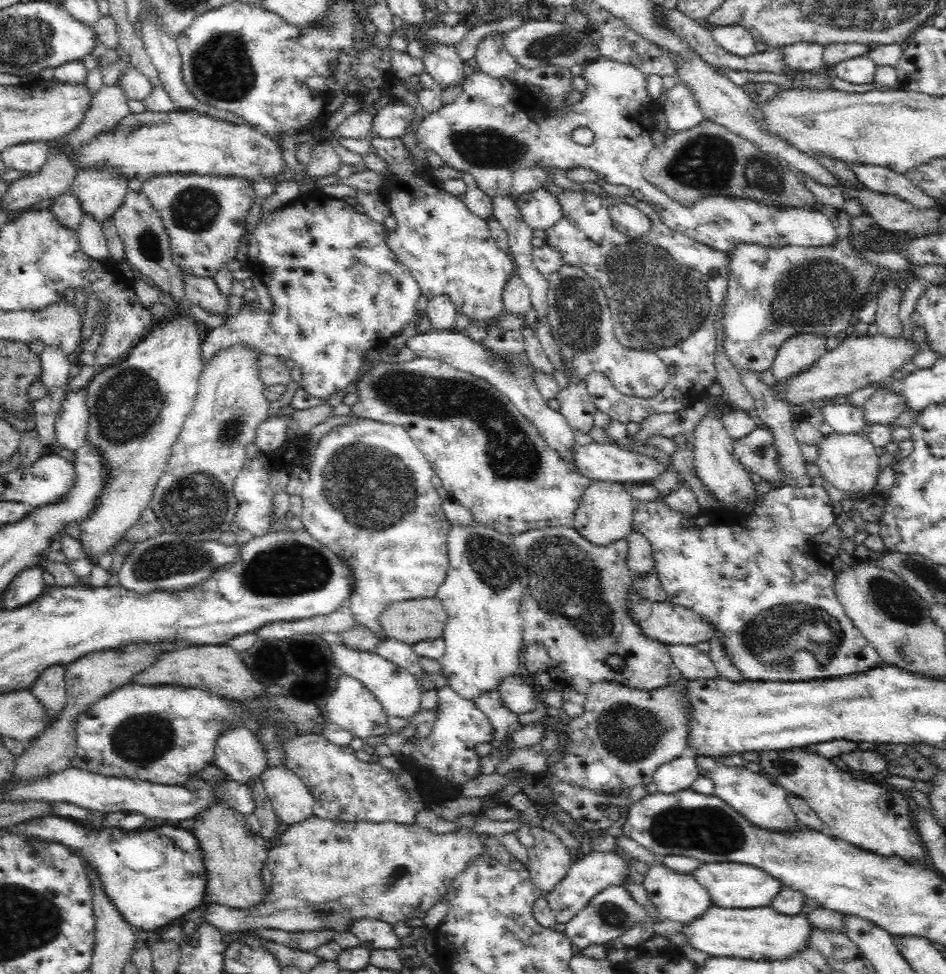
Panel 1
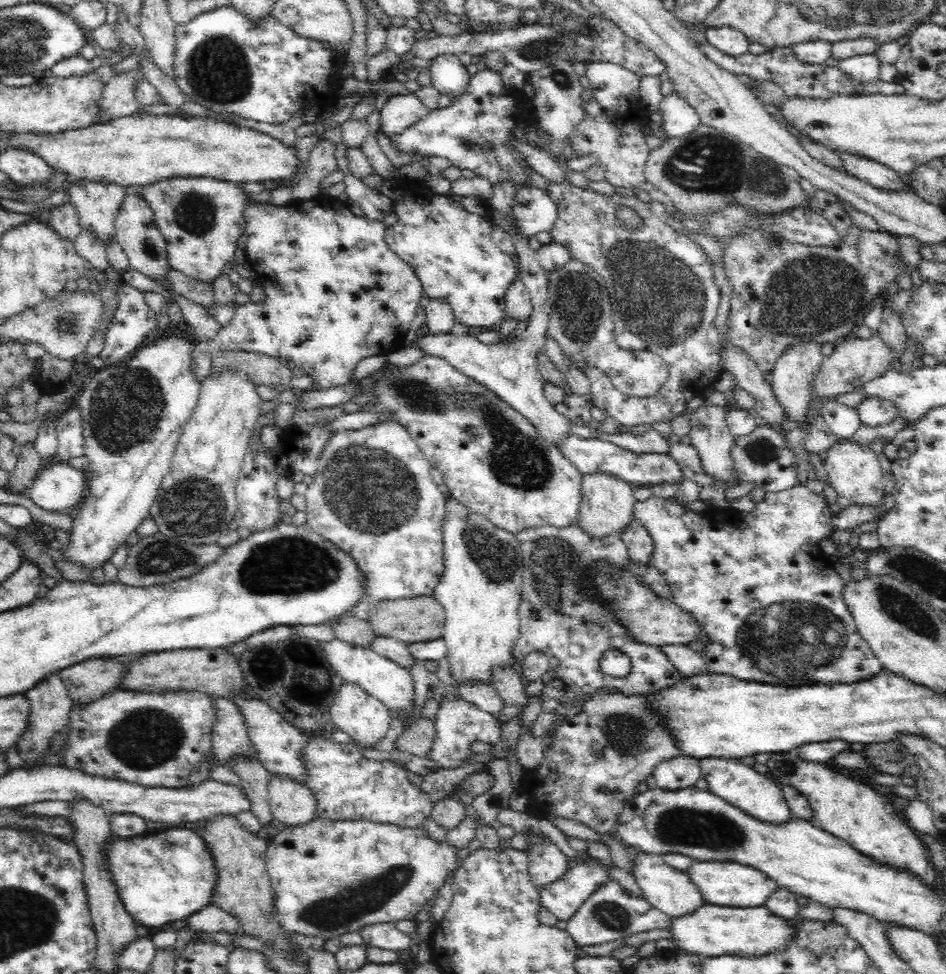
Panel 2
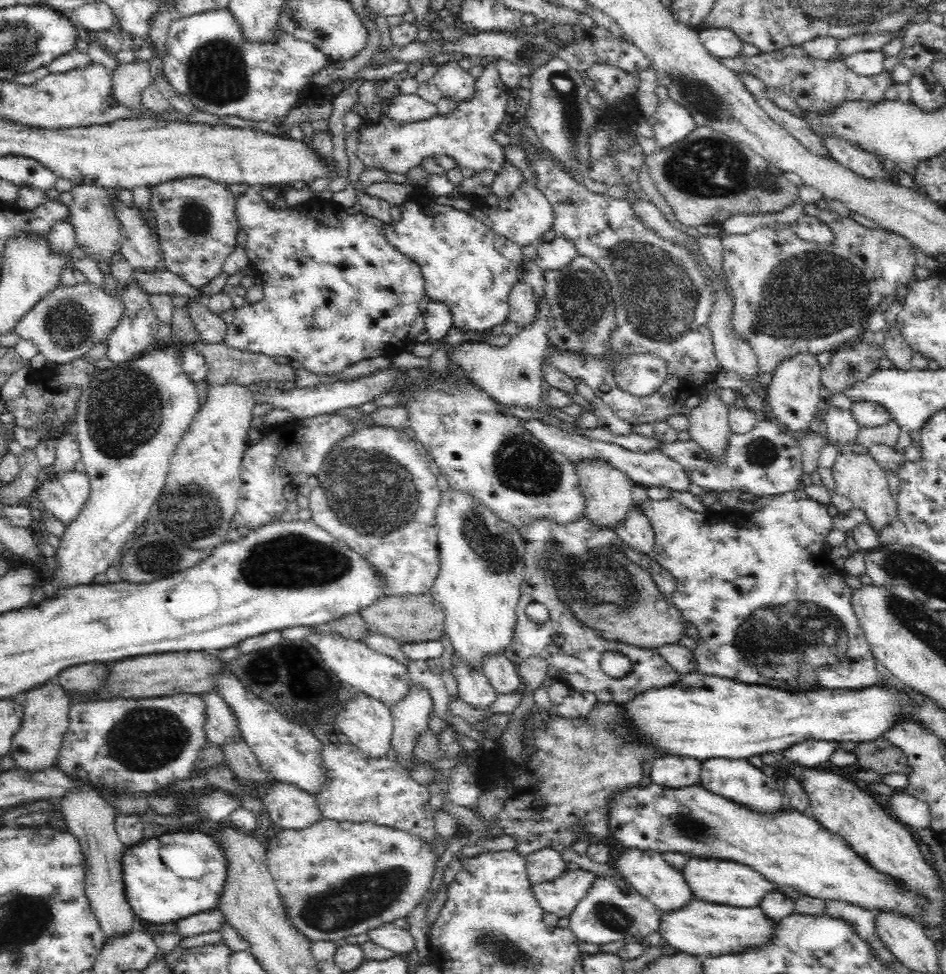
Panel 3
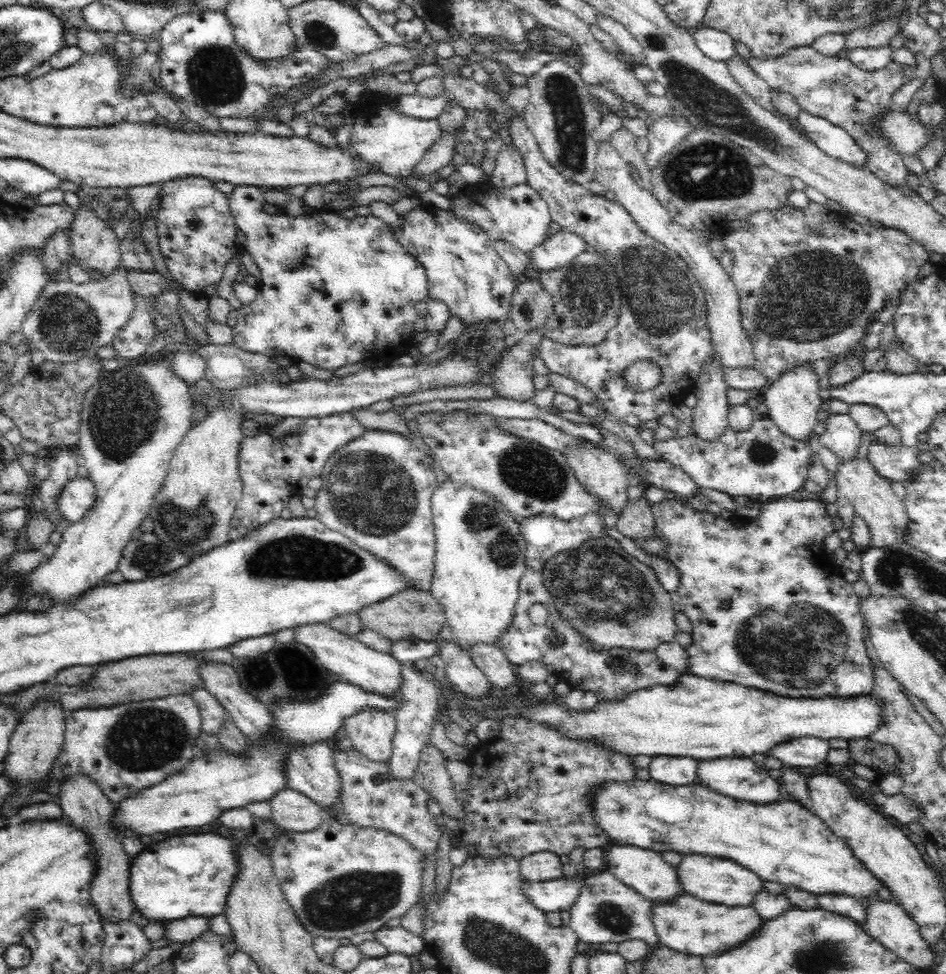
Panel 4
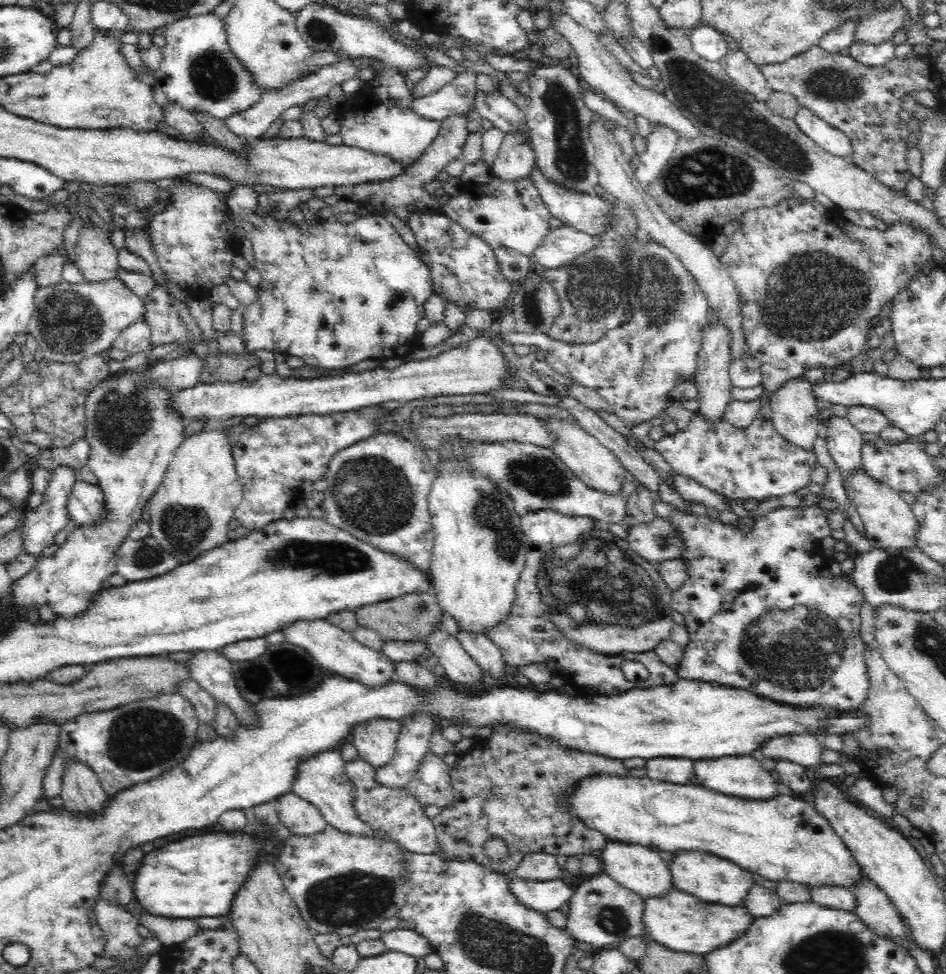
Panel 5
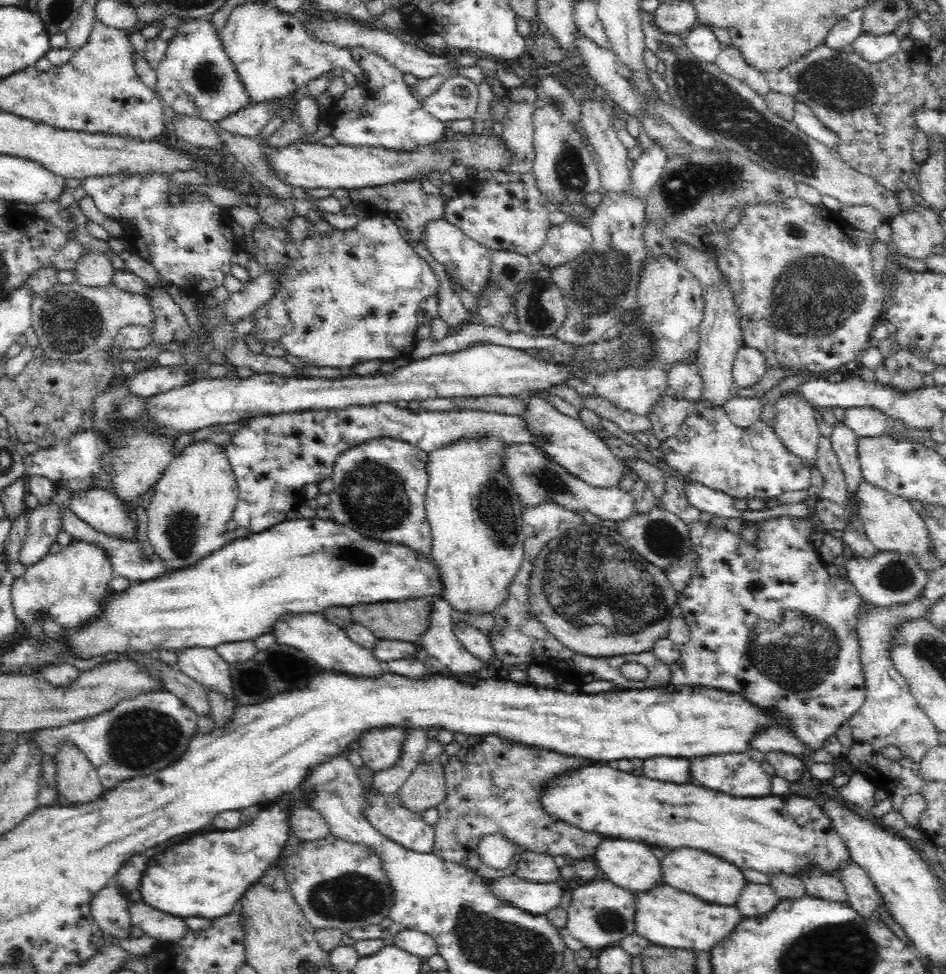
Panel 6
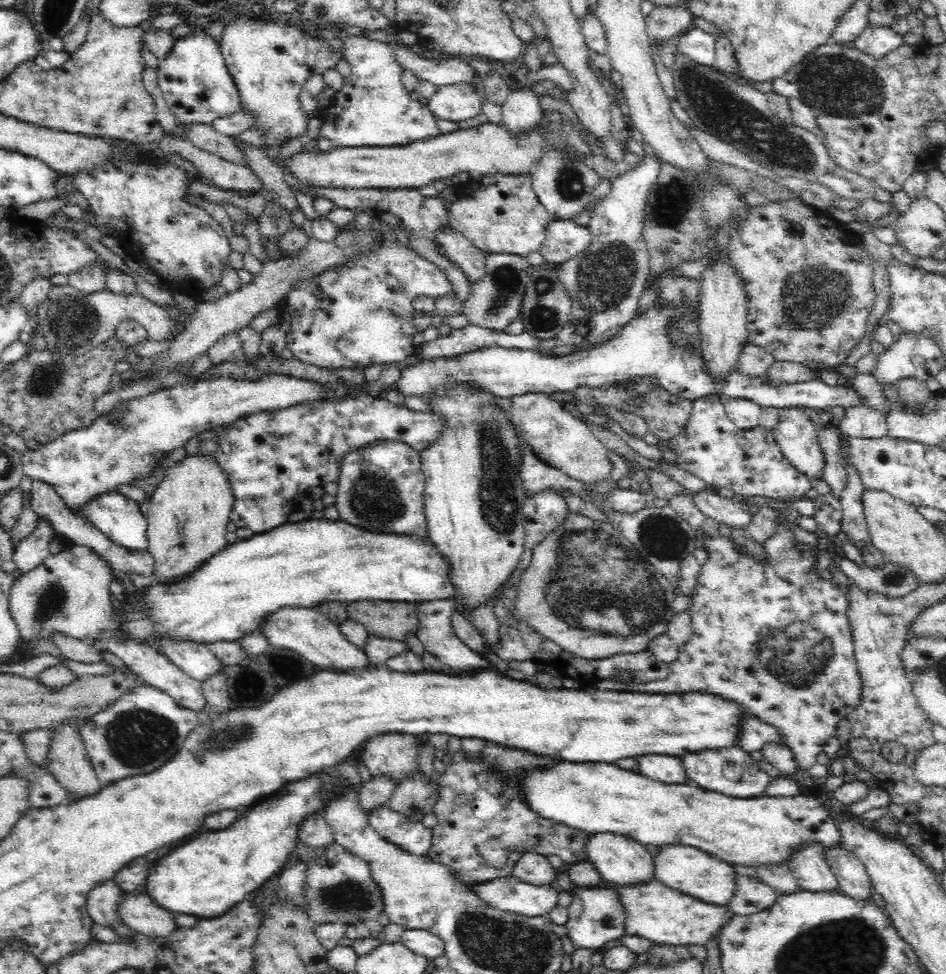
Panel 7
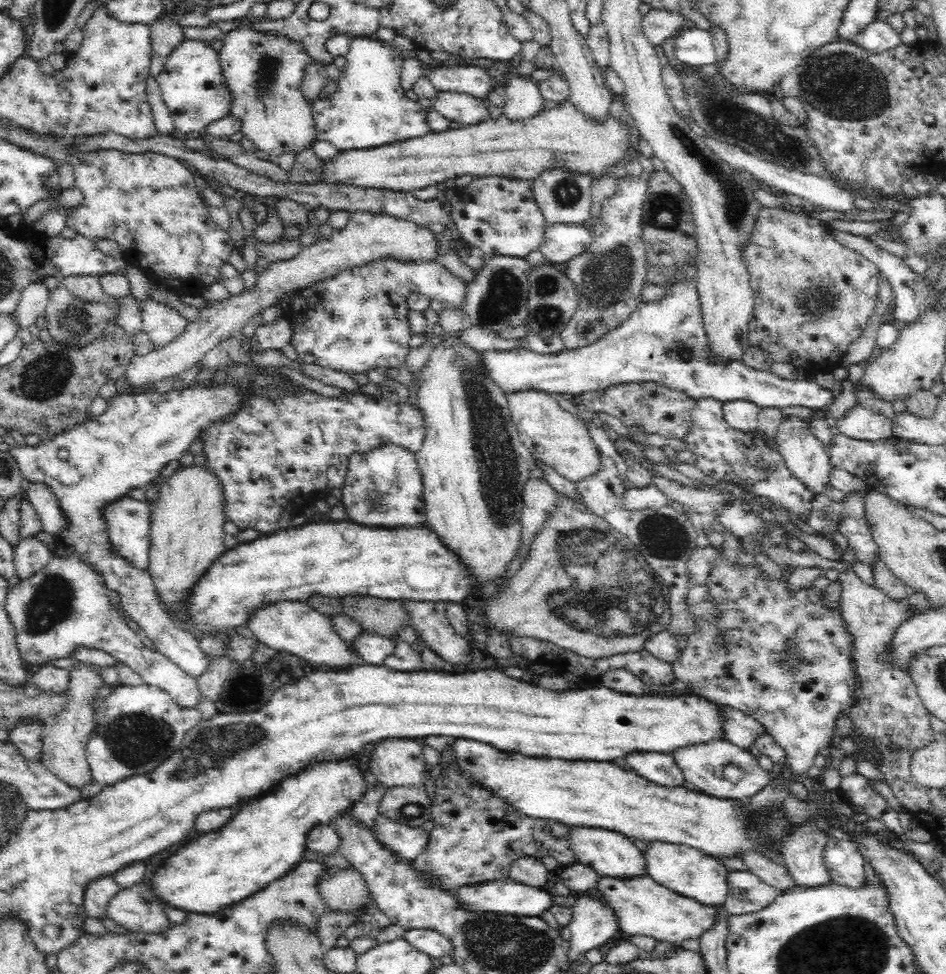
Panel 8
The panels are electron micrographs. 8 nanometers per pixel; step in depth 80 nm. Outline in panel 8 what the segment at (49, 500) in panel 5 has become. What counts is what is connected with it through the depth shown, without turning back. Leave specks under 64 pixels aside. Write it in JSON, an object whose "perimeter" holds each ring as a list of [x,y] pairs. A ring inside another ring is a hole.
{"perimeter":[[[34,536],[22,538],[13,549],[15,574],[20,580],[40,572],[50,559],[48,547]]]}

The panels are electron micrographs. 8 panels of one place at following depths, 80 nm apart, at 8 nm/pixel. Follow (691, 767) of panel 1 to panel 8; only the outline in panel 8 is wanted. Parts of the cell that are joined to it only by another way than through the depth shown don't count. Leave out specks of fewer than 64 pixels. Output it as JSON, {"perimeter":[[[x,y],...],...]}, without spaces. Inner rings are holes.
{"perimeter":[[[634,750],[623,757],[633,773],[648,782],[667,789],[684,786],[685,776],[670,754]]]}

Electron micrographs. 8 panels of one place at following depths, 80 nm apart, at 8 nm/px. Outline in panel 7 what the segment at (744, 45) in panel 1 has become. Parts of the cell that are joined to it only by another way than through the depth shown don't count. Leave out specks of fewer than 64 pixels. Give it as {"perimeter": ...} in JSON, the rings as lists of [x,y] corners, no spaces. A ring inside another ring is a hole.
{"perimeter":[[[688,29],[674,41],[675,50],[680,56],[687,56],[696,64],[713,66],[715,60],[715,36],[700,30]]]}

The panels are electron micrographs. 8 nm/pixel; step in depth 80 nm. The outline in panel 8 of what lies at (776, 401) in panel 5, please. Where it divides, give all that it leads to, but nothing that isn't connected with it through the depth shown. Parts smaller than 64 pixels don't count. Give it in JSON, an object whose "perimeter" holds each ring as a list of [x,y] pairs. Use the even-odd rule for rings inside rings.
{"perimeter":[[[784,415],[782,424],[776,432],[777,451],[781,454],[787,469],[798,482],[813,496],[824,494],[830,486],[830,472],[834,469],[830,464],[825,446],[810,432],[804,420],[795,415]]]}

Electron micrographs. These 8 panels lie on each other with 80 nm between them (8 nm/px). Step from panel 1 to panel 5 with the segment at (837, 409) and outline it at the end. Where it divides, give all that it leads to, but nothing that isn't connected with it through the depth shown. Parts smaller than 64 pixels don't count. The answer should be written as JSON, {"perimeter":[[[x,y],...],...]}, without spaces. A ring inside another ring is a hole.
{"perimeter":[[[833,417],[827,424],[826,446],[842,476],[850,478],[862,467],[862,434],[844,417]]]}

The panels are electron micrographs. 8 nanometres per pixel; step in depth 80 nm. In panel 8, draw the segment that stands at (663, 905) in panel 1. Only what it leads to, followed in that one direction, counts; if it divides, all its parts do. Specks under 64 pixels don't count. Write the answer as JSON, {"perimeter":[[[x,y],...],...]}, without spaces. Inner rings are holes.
{"perimeter":[[[570,825],[567,826],[566,845],[576,863],[590,867],[600,877],[632,878],[646,873],[640,849],[623,834],[602,827]]]}

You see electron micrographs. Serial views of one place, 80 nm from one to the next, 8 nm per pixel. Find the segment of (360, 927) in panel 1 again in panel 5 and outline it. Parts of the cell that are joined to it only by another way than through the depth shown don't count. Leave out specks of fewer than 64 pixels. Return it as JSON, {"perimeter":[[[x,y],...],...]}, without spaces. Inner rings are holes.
{"perimeter":[[[394,929],[381,933],[380,939],[384,941],[387,949],[402,951],[413,957],[424,957],[434,953],[434,945],[428,938],[418,934],[414,929]]]}

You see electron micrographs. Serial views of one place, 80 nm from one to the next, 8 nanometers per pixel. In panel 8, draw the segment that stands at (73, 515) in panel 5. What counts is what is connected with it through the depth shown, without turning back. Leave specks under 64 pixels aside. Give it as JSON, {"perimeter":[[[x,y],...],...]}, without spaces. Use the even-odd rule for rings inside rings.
{"perimeter":[[[128,496],[105,508],[110,541],[122,558],[140,572],[146,571],[149,564],[150,506]]]}

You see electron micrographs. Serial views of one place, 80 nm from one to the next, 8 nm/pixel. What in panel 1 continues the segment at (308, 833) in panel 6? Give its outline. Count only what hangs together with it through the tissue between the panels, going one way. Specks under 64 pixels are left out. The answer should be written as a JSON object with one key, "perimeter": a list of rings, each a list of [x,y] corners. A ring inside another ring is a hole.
{"perimeter":[[[266,767],[262,783],[279,822],[295,825],[313,815],[314,797],[290,769]]]}

